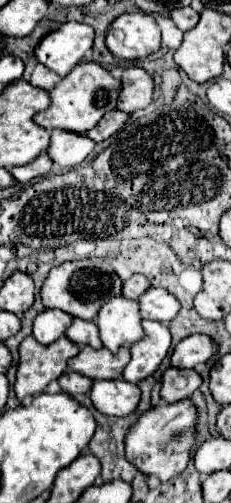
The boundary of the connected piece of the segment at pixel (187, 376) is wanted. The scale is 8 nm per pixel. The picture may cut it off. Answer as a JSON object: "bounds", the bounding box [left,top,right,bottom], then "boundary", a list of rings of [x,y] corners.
{"bounds":[160,368,202,402],"boundary":[[[168,368],[162,376],[162,388],[160,388],[160,398],[164,402],[180,402],[184,398],[190,398],[194,390],[202,384],[202,378],[194,370],[178,370],[178,368]]]}

